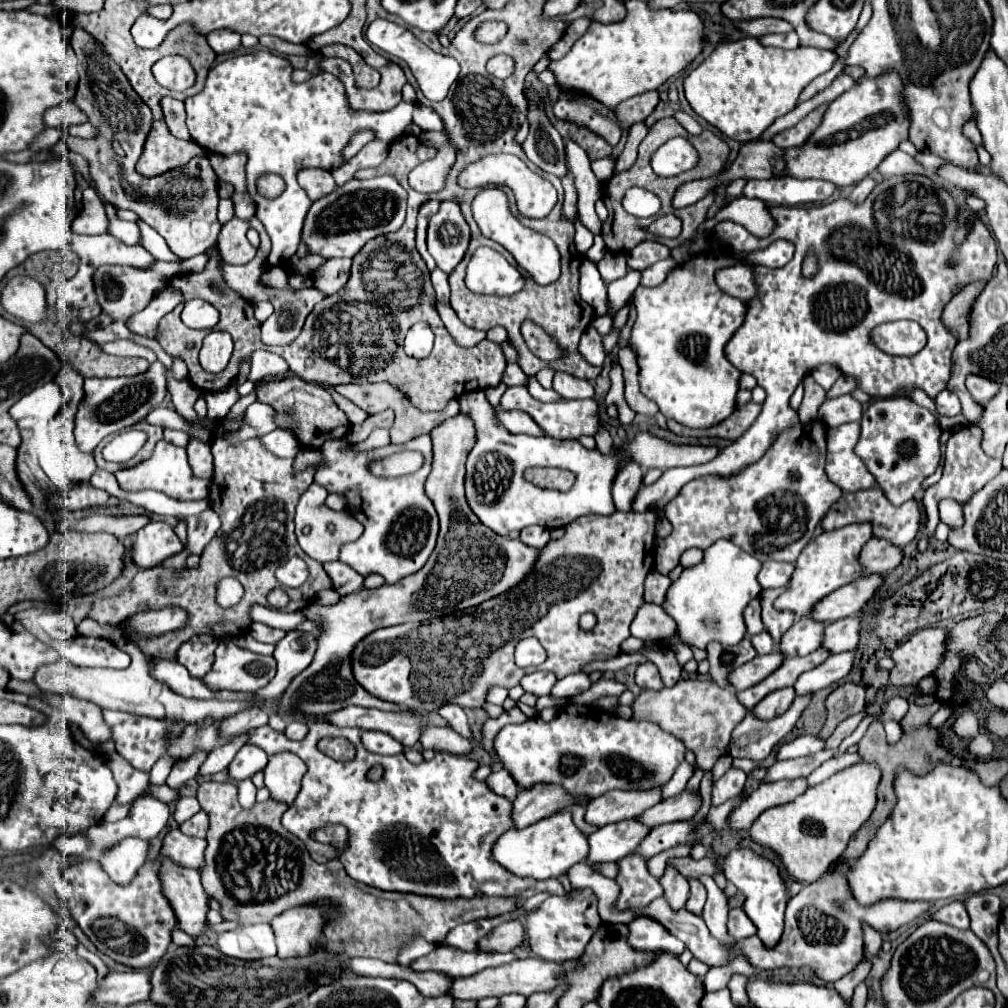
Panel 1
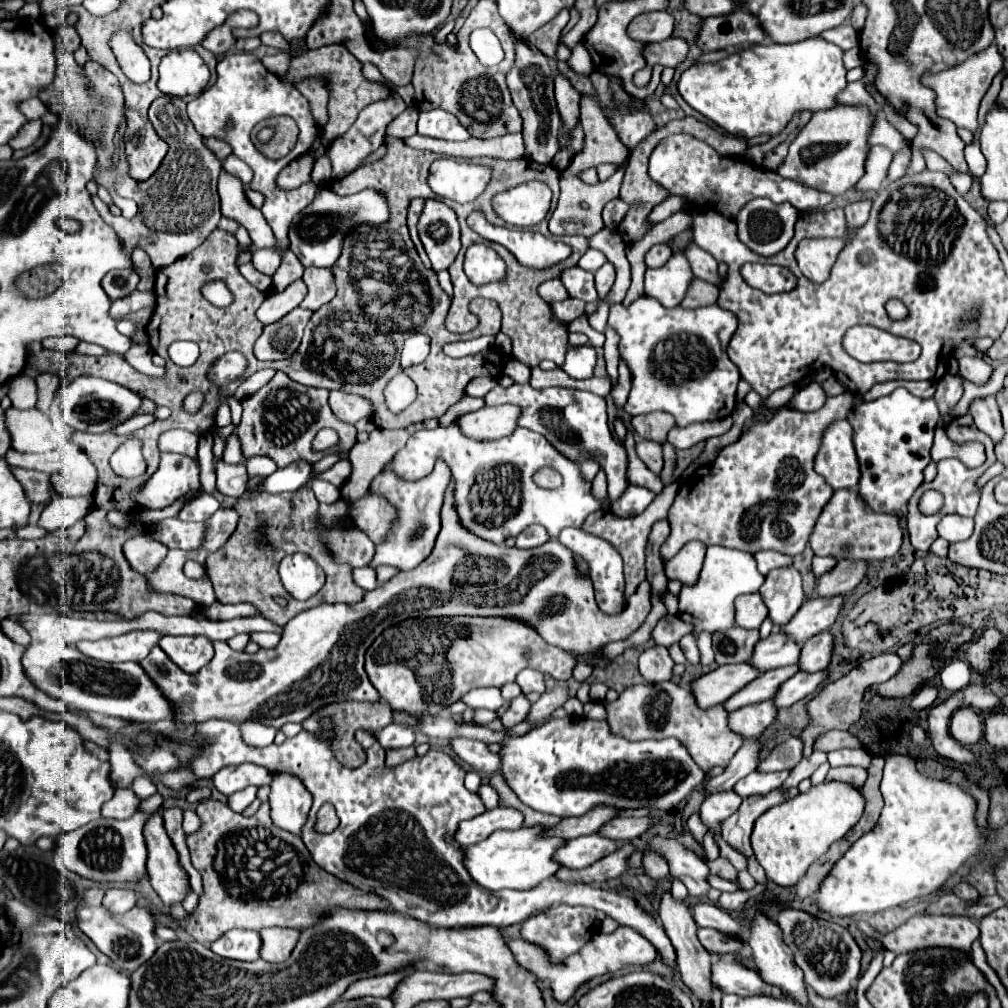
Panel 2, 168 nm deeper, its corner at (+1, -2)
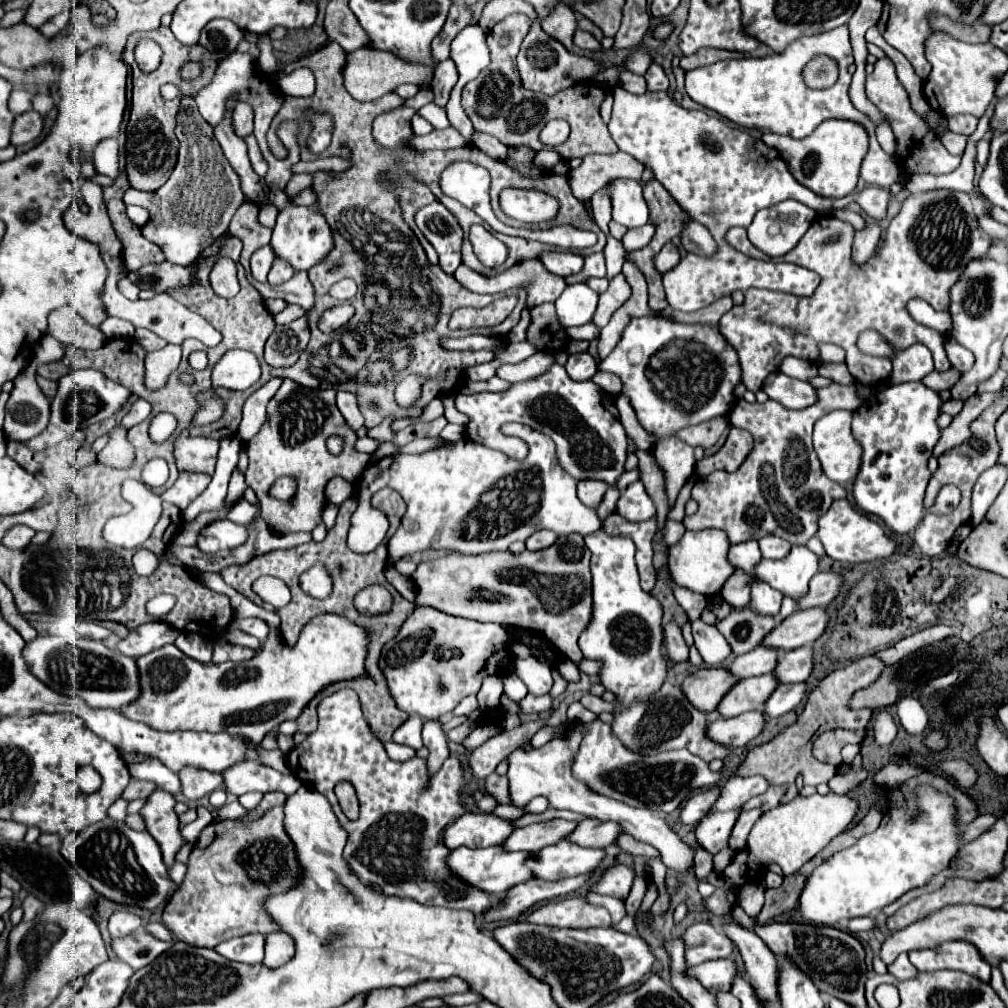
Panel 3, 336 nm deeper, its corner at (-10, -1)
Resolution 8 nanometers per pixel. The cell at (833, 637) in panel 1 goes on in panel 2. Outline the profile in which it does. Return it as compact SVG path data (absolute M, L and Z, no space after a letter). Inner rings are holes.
M830 631L818 633L816 637L808 639L802 645L802 653L800 653L800 671L820 671L826 669L832 661L834 655L834 637Z

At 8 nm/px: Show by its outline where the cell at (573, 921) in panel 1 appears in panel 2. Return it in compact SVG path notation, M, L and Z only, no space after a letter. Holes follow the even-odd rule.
M552 905L540 913L534 913L522 923L522 937L538 945L552 963L562 963L566 957L578 953L602 925L602 913L592 907L572 907L572 905Z

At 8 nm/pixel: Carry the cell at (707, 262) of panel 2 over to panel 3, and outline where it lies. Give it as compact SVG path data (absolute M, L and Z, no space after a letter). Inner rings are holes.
M689 220L683 224L681 244L687 252L701 254L701 256L711 256L711 254L715 254L715 248L717 248L717 244L715 244L713 236L707 232L707 228L703 228L703 224L699 224L695 220Z

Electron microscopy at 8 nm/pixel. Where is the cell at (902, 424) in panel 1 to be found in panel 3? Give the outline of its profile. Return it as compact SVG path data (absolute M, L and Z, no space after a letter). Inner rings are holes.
M903 382L903 384L891 384L881 392L875 392L867 402L863 402L853 412L853 436L861 444L861 466L853 480L853 498L857 508L861 508L867 514L879 516L897 536L905 536L915 532L915 528L923 522L923 518L929 514L929 510L923 504L925 488L931 478L931 472L927 468L927 460L933 454L933 446L939 440L939 426L937 416L941 406L941 398L937 392L929 390L921 382Z

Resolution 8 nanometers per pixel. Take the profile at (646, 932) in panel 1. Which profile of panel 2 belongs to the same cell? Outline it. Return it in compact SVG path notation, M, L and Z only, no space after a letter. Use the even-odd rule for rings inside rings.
M618 927L610 935L596 933L592 937L592 941L588 941L588 945L584 945L584 951L568 957L568 961L564 961L564 965L548 965L548 961L544 961L544 953L540 953L540 949L532 949L532 945L528 945L524 939L510 941L510 949L520 967L534 973L540 981L544 981L544 979L548 981L548 985L552 987L554 997L558 1001L568 1001L584 981L588 981L596 975L614 973L626 965L646 965L658 957L656 947L648 939L644 941L644 935L640 935L636 929L630 929L630 927ZM594 941L596 941L596 945L594 945Z

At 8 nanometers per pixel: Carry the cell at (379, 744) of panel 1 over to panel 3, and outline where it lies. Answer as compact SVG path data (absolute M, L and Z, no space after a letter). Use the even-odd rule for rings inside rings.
M411 714L407 722L403 722L395 734L393 734L393 740L397 744L405 744L405 746L411 746L413 750L419 750L423 746L423 740L421 740L421 730L423 730L423 720L417 716L417 714Z

